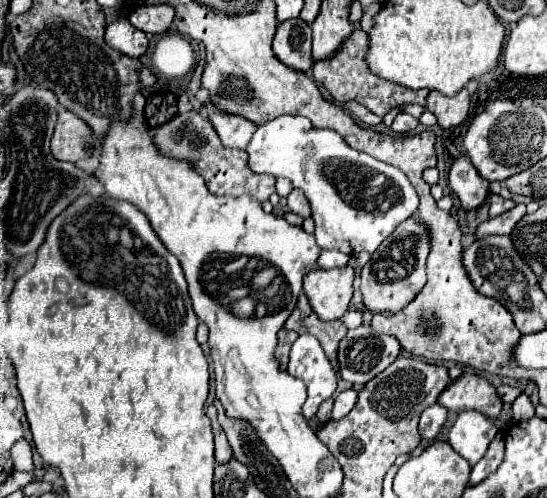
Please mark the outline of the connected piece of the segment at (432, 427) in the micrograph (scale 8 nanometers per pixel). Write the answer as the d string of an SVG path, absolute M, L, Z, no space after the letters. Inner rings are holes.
M433 404L429 408L423 410L421 420L419 420L419 434L425 440L433 440L437 436L437 432L441 430L441 426L445 424L447 418L447 410L441 404Z

